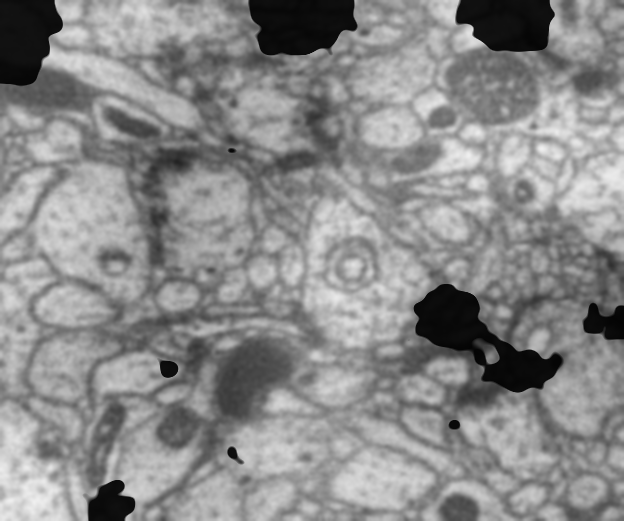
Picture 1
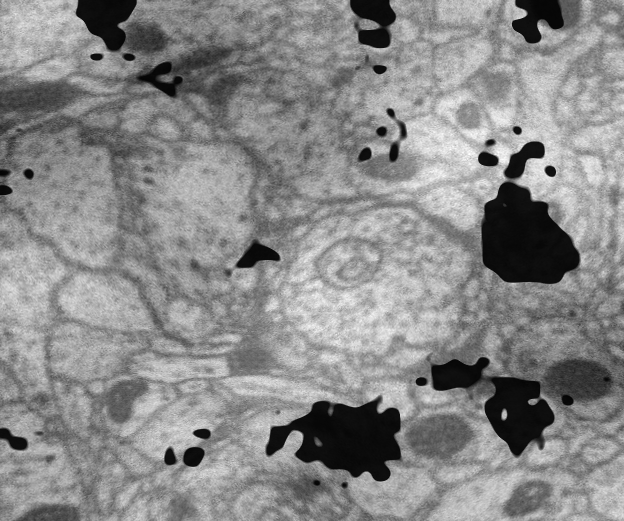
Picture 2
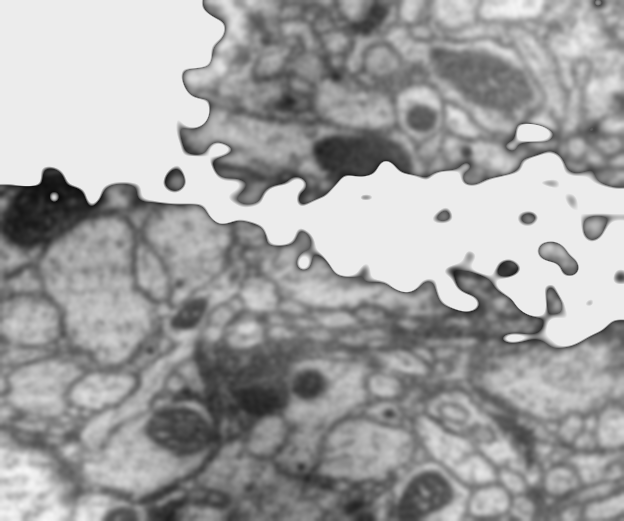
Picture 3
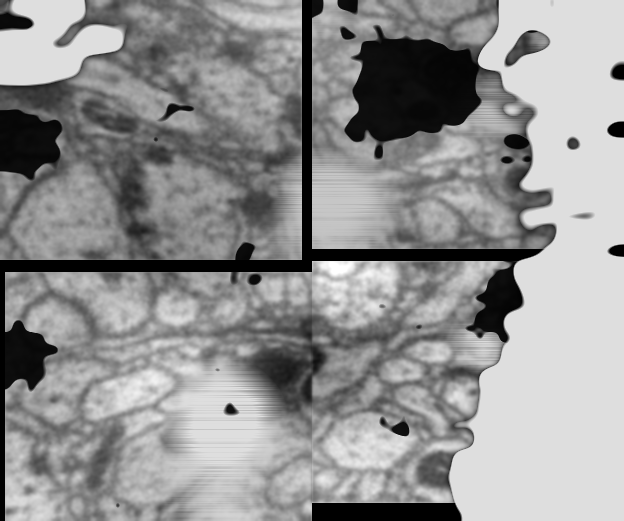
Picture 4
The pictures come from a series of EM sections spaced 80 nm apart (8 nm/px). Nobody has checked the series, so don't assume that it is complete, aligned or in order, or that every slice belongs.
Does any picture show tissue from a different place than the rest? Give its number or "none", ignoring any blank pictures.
none

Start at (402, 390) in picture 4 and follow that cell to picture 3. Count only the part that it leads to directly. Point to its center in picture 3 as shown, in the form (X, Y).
(457, 455)

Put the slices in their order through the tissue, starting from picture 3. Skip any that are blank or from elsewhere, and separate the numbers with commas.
3, 4, 1, 2

